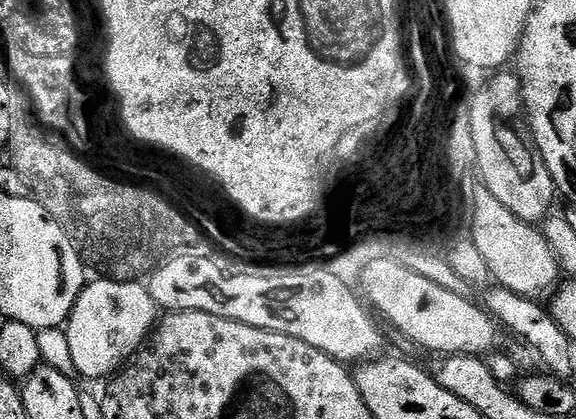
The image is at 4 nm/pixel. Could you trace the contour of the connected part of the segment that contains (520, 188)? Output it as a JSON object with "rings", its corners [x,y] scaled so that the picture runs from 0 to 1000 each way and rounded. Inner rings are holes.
{"rings":[[[882,167],[856,181],[861,184],[849,189],[816,239],[816,298],[823,358],[828,360],[830,420],[885,511],[915,535],[931,535],[960,504],[958,484],[969,477],[965,437],[918,327],[911,317],[910,327],[896,298],[896,284],[911,274],[903,184]]]}

